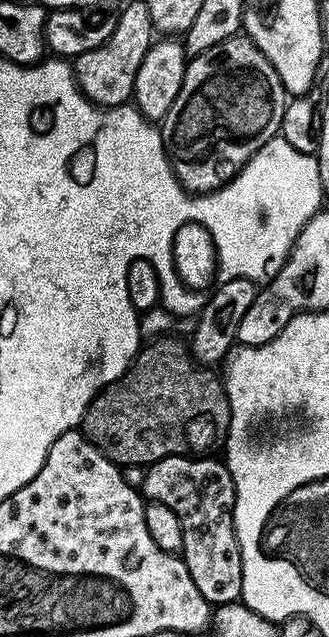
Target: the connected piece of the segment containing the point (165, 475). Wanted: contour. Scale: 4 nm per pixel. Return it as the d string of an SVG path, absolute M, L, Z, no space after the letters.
M167 455L162 457L162 461L149 463L145 470L142 495L148 503L161 503L166 505L166 509L174 509L180 518L184 534L182 558L190 569L190 577L194 577L194 585L198 585L198 593L202 593L202 597L206 597L206 601L213 605L235 603L242 593L242 553L232 516L235 505L234 481L224 461L208 458L212 457Z

